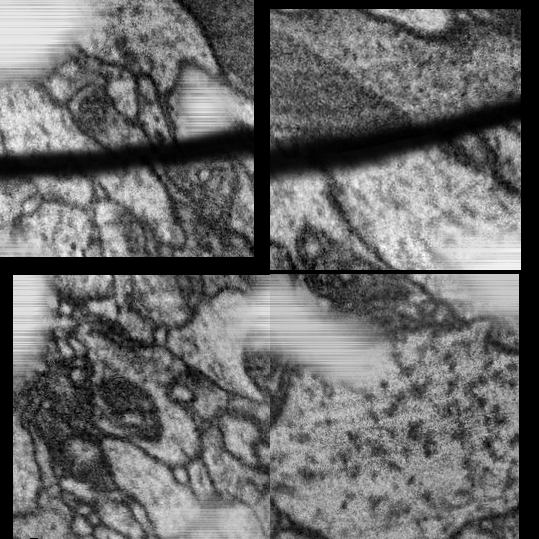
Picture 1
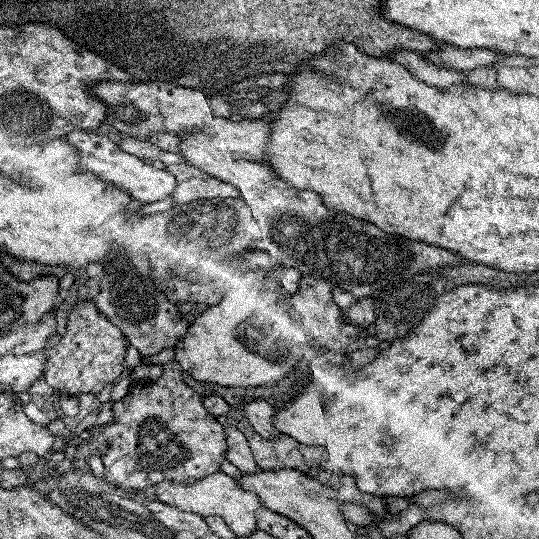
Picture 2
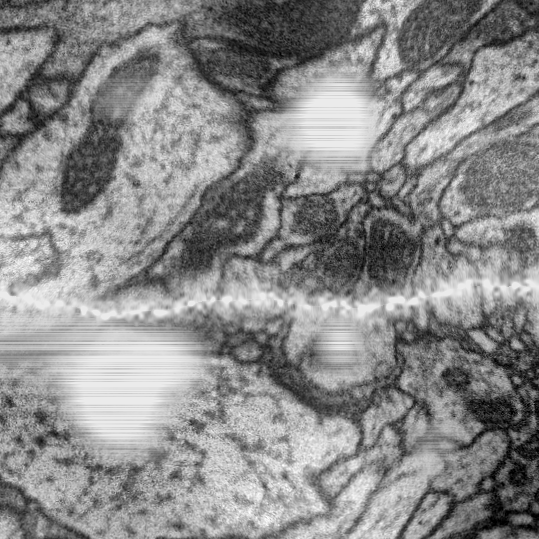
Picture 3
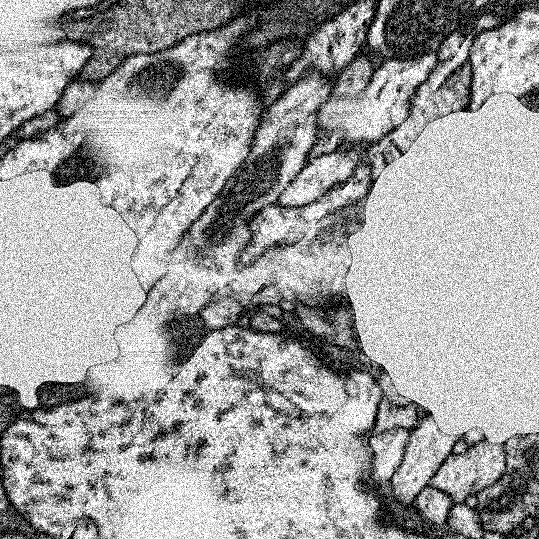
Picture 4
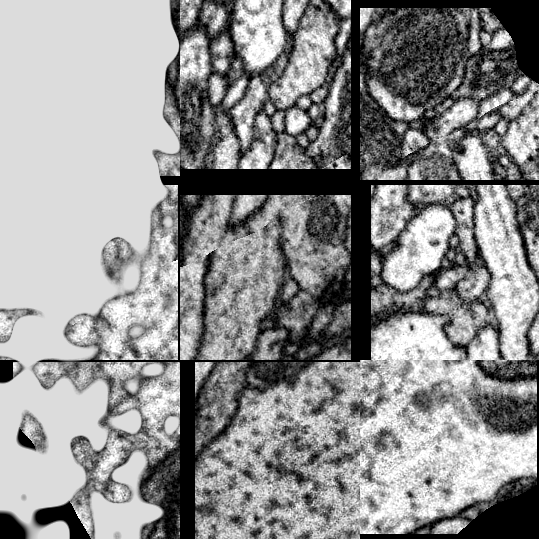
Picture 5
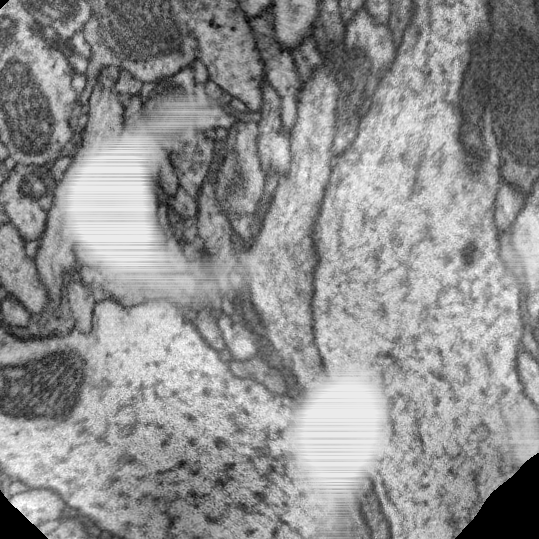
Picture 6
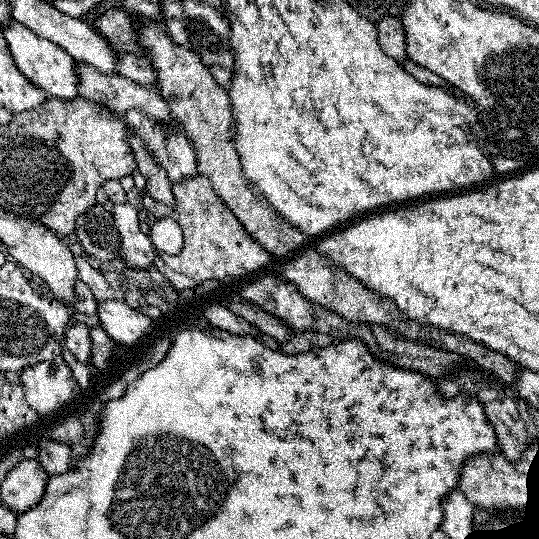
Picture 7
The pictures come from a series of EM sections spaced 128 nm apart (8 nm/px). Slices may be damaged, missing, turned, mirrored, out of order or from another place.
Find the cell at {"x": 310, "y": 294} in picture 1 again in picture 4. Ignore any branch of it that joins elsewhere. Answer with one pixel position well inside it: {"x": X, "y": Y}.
{"x": 220, "y": 312}

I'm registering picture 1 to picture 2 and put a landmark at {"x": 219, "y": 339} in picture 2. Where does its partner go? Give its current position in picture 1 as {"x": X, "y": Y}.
{"x": 218, "y": 333}

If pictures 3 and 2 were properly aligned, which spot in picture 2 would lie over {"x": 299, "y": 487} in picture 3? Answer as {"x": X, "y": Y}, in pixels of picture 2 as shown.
{"x": 343, "y": 471}

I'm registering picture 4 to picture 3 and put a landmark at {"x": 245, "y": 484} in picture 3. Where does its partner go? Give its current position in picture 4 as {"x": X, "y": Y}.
{"x": 265, "y": 479}

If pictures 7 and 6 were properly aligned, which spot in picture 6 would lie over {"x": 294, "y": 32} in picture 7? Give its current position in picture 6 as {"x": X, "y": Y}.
{"x": 431, "y": 93}

